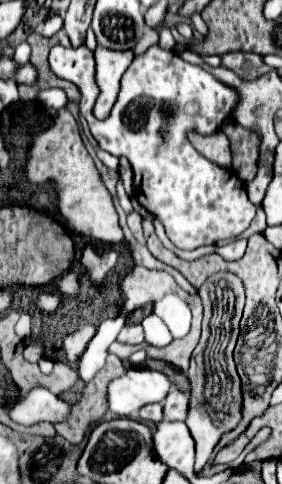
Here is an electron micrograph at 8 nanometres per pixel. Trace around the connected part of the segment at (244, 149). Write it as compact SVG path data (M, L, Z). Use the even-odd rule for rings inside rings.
M227 122L223 128L229 138L229 148L233 156L233 170L243 180L249 182L255 176L259 154L259 138L254 132L241 128L237 122Z

